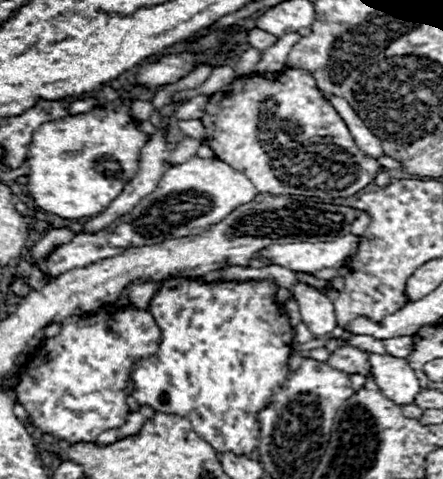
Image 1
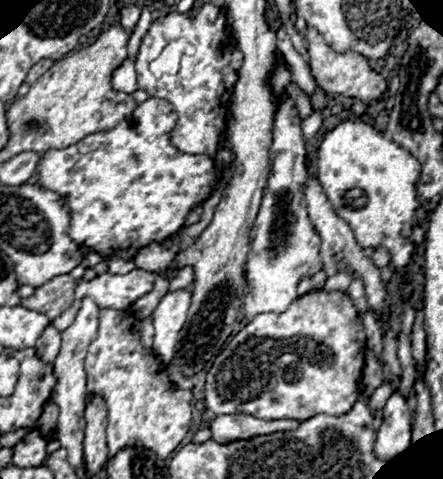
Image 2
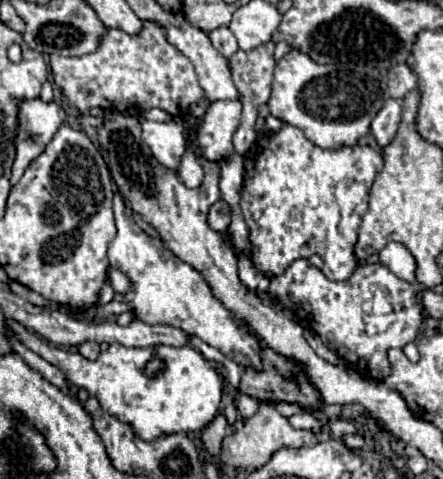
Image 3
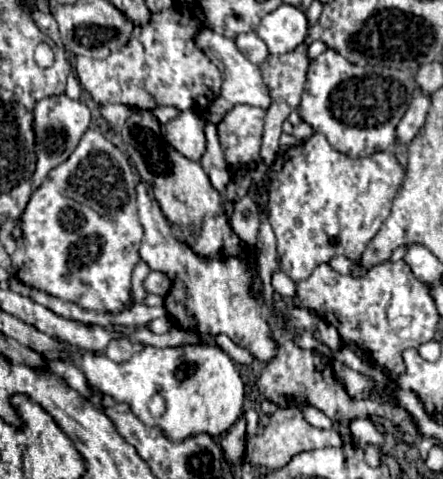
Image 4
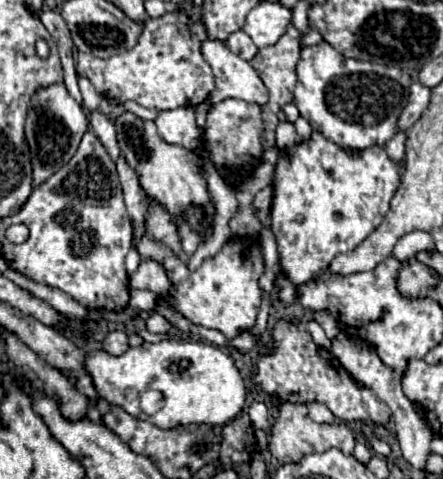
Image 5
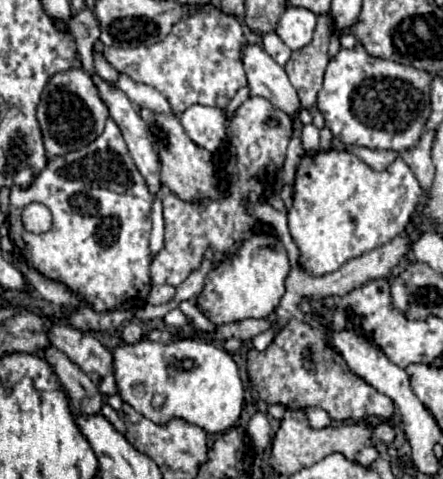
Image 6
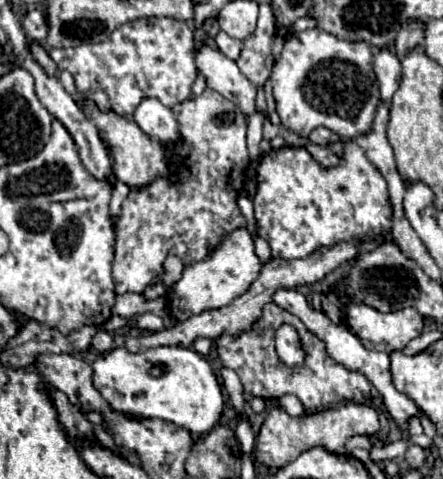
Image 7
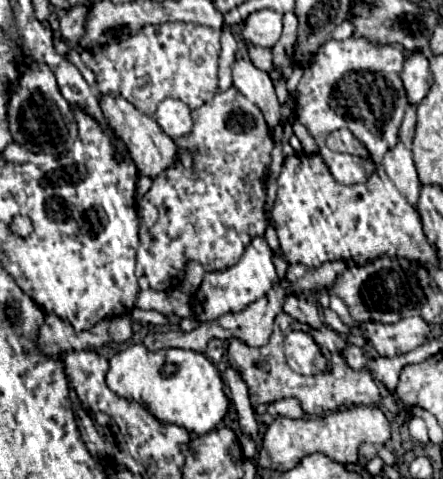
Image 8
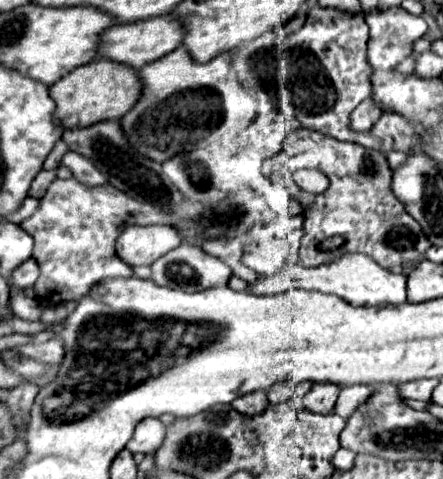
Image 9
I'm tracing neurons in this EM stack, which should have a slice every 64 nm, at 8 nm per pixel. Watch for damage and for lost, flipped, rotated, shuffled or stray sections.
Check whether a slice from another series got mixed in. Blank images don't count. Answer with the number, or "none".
9

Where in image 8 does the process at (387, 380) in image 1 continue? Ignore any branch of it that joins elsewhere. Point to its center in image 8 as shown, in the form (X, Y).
(264, 28)

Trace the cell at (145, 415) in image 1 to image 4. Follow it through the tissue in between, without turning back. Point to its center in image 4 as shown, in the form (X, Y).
(425, 266)

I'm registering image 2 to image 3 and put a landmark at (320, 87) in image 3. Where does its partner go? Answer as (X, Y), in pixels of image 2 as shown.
(22, 241)

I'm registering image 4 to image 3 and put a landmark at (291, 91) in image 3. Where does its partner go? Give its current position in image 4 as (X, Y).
(319, 96)

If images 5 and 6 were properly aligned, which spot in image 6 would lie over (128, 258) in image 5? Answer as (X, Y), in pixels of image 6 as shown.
(149, 255)

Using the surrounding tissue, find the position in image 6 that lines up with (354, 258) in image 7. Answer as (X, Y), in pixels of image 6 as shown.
(383, 272)

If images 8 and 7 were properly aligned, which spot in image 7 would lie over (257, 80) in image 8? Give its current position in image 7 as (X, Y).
(233, 74)

